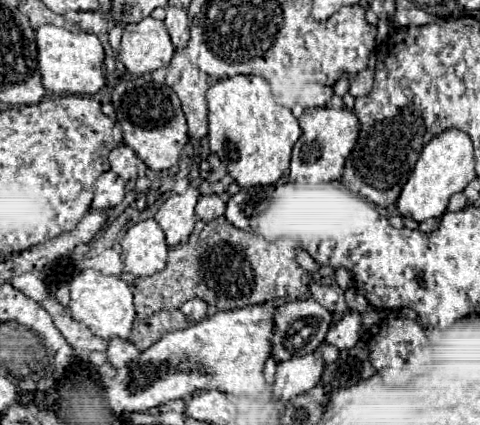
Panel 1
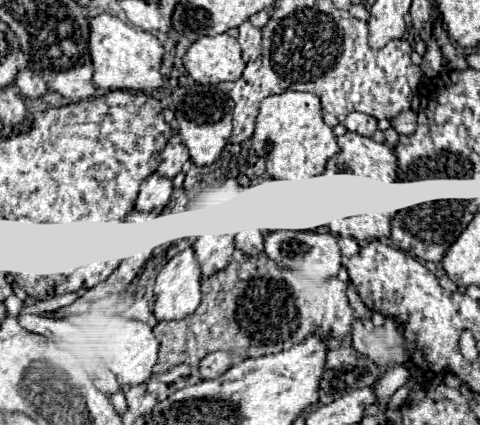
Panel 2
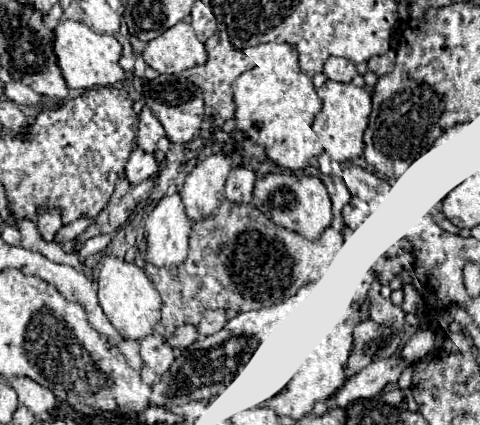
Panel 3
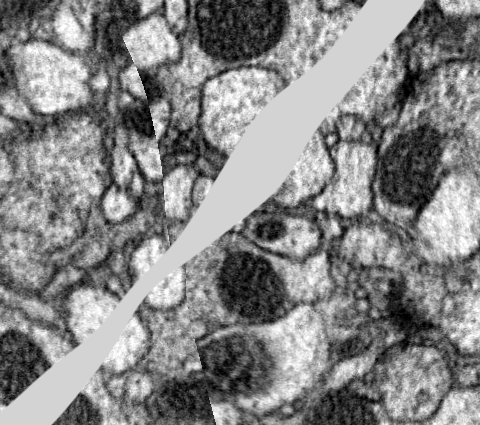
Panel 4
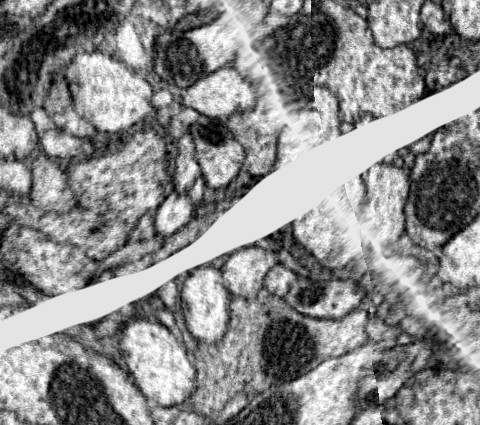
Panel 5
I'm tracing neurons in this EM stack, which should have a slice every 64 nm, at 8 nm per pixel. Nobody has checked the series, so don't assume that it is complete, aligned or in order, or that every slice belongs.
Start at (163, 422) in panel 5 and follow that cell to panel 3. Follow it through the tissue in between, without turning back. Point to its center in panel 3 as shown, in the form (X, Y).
(130, 349)

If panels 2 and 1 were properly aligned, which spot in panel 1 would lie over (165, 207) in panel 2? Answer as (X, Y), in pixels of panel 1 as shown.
(125, 203)

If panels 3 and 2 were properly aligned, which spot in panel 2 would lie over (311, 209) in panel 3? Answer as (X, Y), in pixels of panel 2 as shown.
(317, 258)

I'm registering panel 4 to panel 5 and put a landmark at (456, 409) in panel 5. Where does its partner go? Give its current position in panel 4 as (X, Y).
(421, 379)

